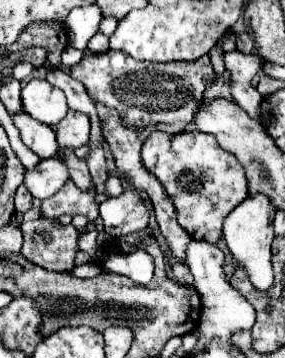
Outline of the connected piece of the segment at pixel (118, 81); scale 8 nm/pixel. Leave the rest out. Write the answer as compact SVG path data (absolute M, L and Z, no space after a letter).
M108 50L104 54L84 56L68 72L74 80L84 84L88 96L98 108L102 136L110 146L110 152L118 168L118 176L130 182L132 188L148 194L156 212L156 222L170 246L170 252L180 262L184 262L184 252L186 244L190 242L190 236L176 222L174 204L164 194L162 184L142 166L140 148L154 130L178 134L186 128L186 124L192 122L192 116L198 104L202 102L204 90L216 78L210 58L202 56L196 62L138 62L120 50Z

